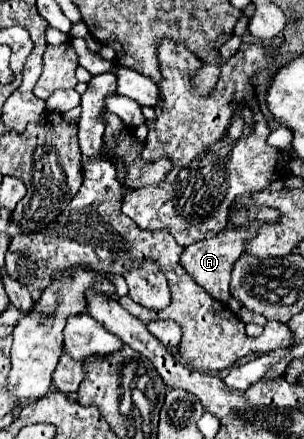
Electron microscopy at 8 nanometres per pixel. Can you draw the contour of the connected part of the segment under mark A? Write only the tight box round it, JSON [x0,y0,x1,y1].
[181,192,281,304]

